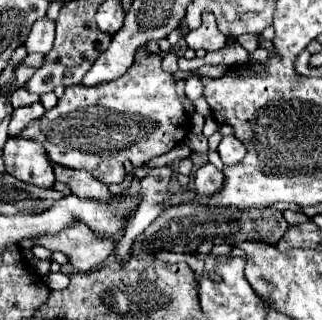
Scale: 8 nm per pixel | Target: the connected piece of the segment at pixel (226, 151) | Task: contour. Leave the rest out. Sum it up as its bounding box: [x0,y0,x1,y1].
[217,136,247,166]

